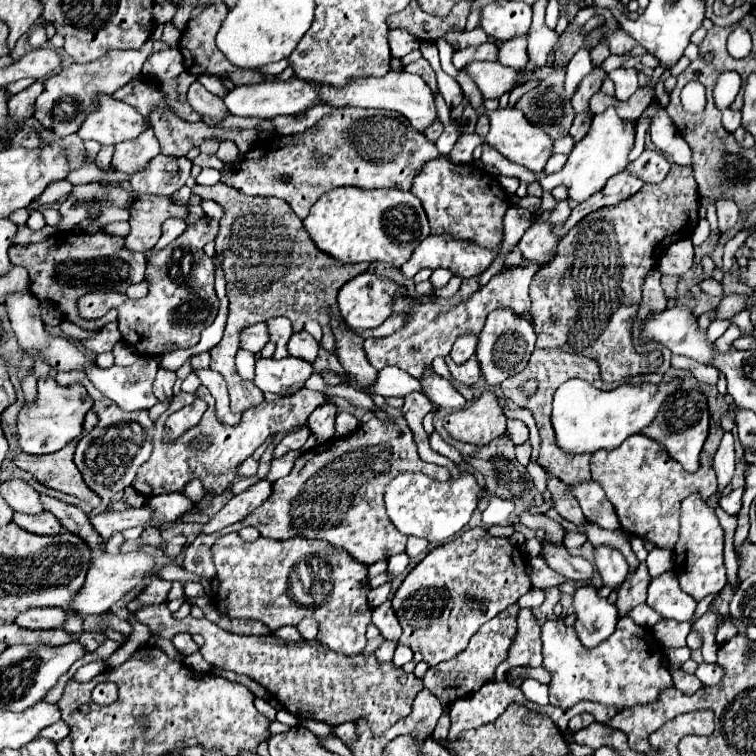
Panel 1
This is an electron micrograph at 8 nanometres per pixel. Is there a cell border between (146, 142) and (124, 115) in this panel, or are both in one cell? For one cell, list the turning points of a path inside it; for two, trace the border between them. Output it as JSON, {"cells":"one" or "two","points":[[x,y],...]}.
{"cells":"two","points":[[115,145],[118,145],[120,142],[133,140],[135,137],[138,137],[143,132],[143,129],[145,129],[145,127],[149,123]]}

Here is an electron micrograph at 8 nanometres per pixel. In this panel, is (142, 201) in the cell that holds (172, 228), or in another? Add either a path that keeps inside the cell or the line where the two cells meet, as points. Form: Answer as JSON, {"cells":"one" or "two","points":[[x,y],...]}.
{"cells":"two","points":[[145,253],[151,250],[159,241],[162,235],[162,225],[164,224],[164,222],[166,222],[166,220],[171,218],[187,220]]}

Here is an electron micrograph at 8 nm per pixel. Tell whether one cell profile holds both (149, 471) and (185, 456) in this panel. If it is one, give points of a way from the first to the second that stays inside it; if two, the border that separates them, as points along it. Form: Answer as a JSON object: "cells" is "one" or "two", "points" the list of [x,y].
{"cells":"one","points":[[165,465]]}

